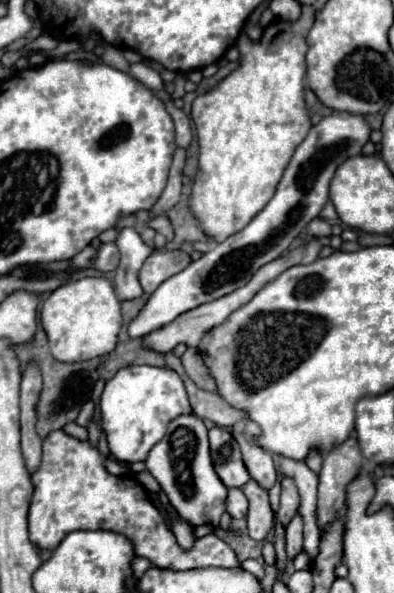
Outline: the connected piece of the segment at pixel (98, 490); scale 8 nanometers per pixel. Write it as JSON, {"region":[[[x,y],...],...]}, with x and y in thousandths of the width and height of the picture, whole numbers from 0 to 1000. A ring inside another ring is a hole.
{"region":[[[162,725],[132,728],[112,749],[107,782],[81,799],[86,840],[71,867],[76,911],[112,927],[137,927],[168,901],[188,894],[279,894],[340,911],[345,938],[376,941],[401,958],[492,961],[492,958],[609,958],[609,944],[589,924],[548,901],[528,901],[492,914],[487,927],[462,927],[447,917],[411,863],[381,847],[360,816],[310,809],[279,799],[264,786],[264,769],[223,742],[173,735]],[[350,823],[350,870],[345,870]]]}

